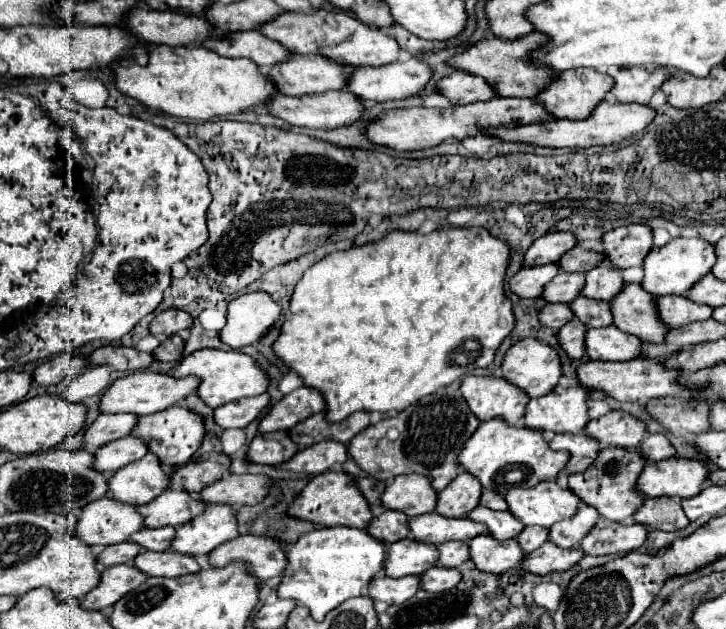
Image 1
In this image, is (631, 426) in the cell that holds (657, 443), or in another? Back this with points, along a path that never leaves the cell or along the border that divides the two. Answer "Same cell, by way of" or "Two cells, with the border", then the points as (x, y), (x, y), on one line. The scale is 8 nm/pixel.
Two cells, with the border (637, 450), (639, 448), (639, 445), (643, 442), (645, 435), (647, 435)

